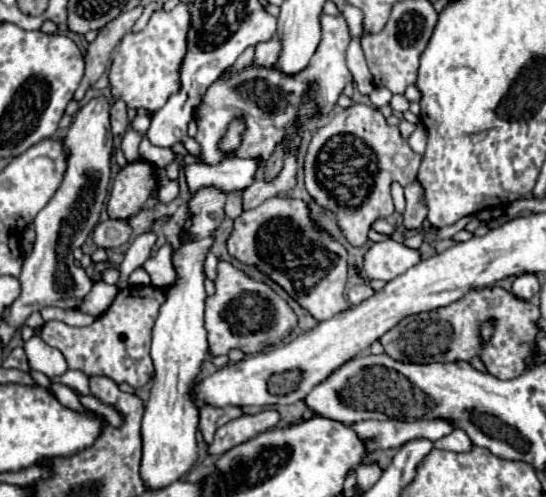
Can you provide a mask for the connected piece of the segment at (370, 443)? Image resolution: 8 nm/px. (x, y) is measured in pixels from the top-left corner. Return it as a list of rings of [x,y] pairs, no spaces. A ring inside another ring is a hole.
[[[387,419],[387,421],[365,421],[365,423],[353,423],[347,425],[365,439],[365,447],[369,451],[379,451],[379,449],[399,449],[405,443],[413,439],[429,439],[437,441],[453,431],[453,425],[443,419],[431,419],[431,421],[397,421],[397,419]]]

